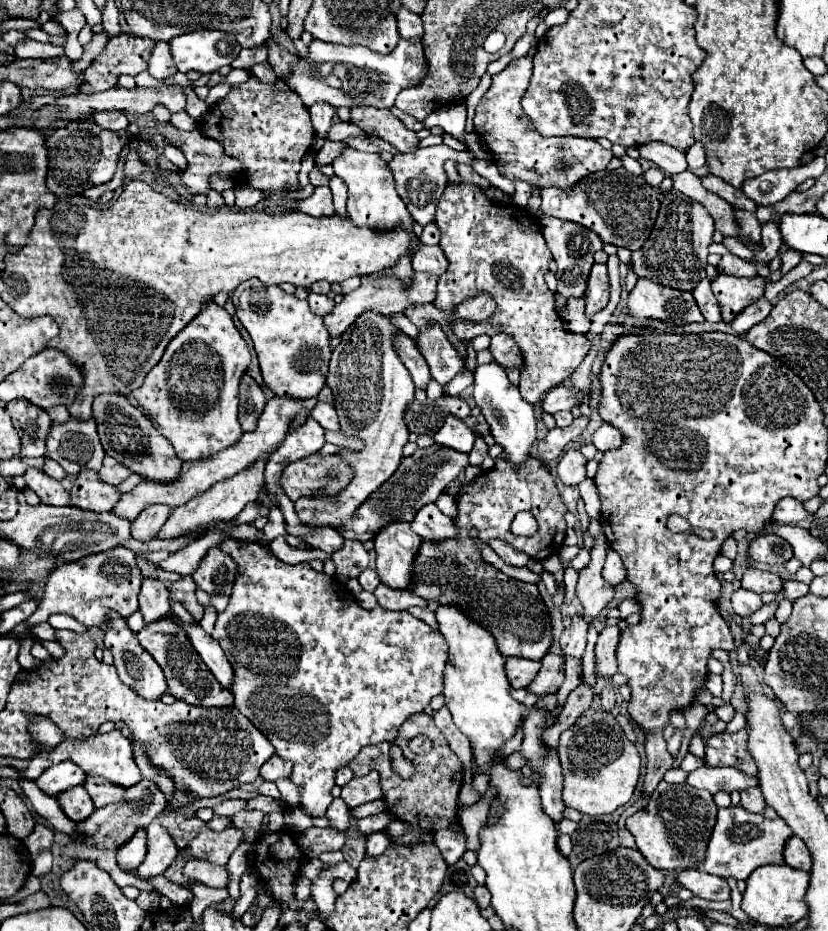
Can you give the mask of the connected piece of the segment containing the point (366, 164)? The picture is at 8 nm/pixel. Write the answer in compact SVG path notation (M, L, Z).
M347 147L343 151L341 157L337 157L333 161L333 169L335 169L335 175L341 177L345 181L345 185L349 187L349 197L347 197L347 213L349 213L349 219L359 225L359 227L371 227L375 231L393 231L397 227L401 227L403 231L409 233L411 237L411 243L409 243L409 251L403 253L399 257L399 261L393 265L393 267L387 267L375 275L365 275L367 279L377 279L377 277L395 277L399 279L405 287L411 285L411 277L415 275L413 271L413 265L411 265L411 253L417 249L419 245L419 237L413 233L413 217L411 213L407 211L405 203L401 201L401 197L397 195L395 191L395 181L391 177L391 171L387 167L387 163L377 155L377 153L363 153L363 151L357 151L357 149L351 149Z

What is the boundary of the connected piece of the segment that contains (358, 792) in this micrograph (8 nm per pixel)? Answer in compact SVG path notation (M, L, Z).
M371 771L365 777L353 777L341 791L341 799L349 805L349 807L359 807L367 801L375 801L381 799L381 781L379 781L379 773Z

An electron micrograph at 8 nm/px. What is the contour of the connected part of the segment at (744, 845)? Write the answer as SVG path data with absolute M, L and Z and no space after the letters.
M741 805L721 807L717 813L717 823L711 833L705 857L701 863L693 865L699 871L723 877L723 879L747 879L757 867L769 865L769 863L783 863L783 847L785 841L793 835L789 825L781 821L781 817L769 821L763 815L753 815L745 811Z

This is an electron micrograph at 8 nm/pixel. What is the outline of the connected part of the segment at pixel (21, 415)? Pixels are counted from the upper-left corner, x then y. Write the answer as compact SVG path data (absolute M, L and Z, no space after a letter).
M15 399L7 403L7 413L13 419L13 425L23 441L23 457L43 457L45 455L45 437L49 435L49 425L53 421L49 419L47 411L37 409L37 405Z

